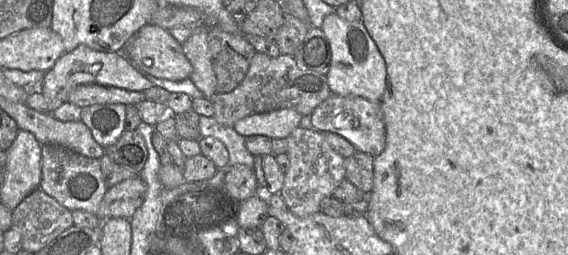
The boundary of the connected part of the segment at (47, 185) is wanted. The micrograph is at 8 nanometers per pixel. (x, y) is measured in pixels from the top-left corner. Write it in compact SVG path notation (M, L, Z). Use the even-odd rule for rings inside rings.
M44 144L41 148L41 182L39 188L70 211L83 210L97 214L109 189L100 159L89 158L66 147Z

